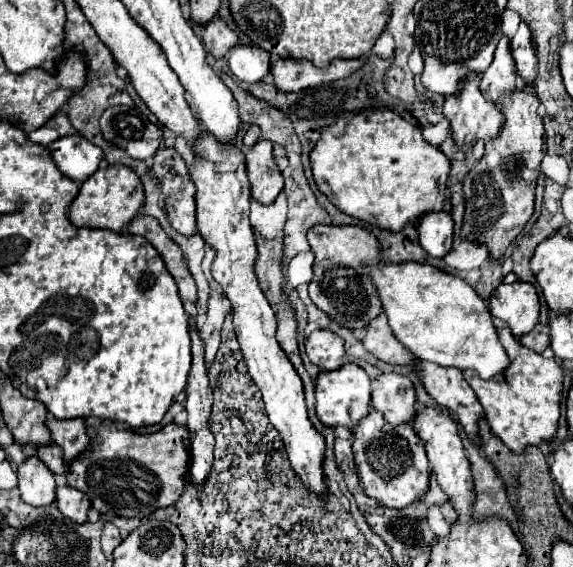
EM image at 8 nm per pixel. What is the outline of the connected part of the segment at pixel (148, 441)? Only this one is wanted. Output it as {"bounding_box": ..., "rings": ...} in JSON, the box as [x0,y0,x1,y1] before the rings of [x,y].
{"bounding_box":[46,418,192,518],"rings":[[[48,418],[46,426],[52,432],[52,440],[64,450],[66,464],[72,462],[70,474],[66,476],[68,484],[82,490],[84,494],[88,494],[94,508],[106,518],[110,518],[110,516],[146,518],[146,516],[154,514],[158,508],[172,506],[184,492],[186,476],[190,470],[190,444],[192,444],[192,434],[186,426],[178,426],[172,422],[154,434],[136,434],[130,430],[114,428],[114,424],[100,424],[90,434],[92,446],[90,446],[90,438],[86,434],[86,422],[82,418],[70,418],[70,420]]]}

